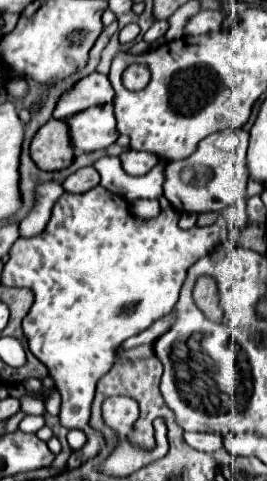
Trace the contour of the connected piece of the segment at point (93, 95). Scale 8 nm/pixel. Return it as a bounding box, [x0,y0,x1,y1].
[54,74,114,120]

